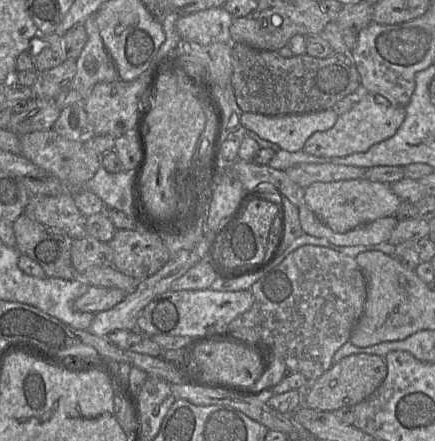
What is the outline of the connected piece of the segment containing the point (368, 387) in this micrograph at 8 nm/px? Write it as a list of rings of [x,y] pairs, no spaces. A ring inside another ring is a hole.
[[[354,354],[331,366],[318,378],[306,396],[306,407],[314,410],[333,412],[342,407],[356,406],[383,383],[388,373],[385,358],[375,354]]]

